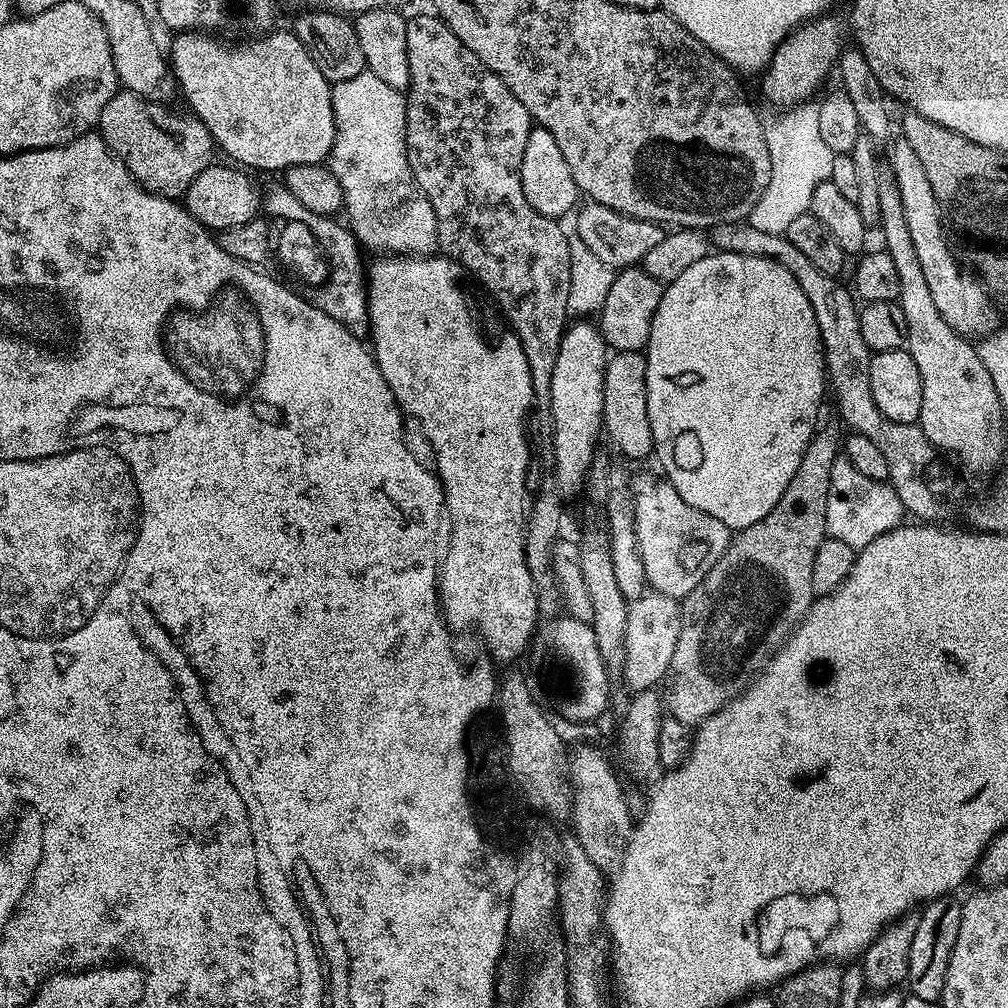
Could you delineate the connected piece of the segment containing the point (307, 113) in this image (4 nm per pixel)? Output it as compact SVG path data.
M192 30L175 39L172 52L170 48L170 67L179 91L188 99L191 115L197 116L206 130L210 130L219 151L221 148L229 161L248 170L257 168L260 172L280 174L294 166L324 164L331 157L336 141L332 84L314 66L314 58L310 58L295 31L273 30L263 38L240 42L237 48L223 44L220 41L223 39L204 30Z

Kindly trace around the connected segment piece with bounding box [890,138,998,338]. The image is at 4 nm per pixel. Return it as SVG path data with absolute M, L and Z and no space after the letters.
M902 138L897 139L897 144L892 148L890 171L896 180L898 192L902 194L902 210L906 213L906 226L910 229L910 239L913 240L914 250L918 253L922 275L926 277L926 282L930 286L934 306L938 306L938 314L942 314L942 318L950 322L950 326L959 336L984 338L995 333L998 328L997 305L983 283L969 275L956 259L944 230L944 222L940 218L940 207L934 198L934 190L930 190L926 170L922 167L918 154L914 154L910 142Z

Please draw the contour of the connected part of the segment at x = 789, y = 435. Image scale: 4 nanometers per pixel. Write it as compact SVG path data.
M713 251L702 258L702 262L694 262L694 266L689 266L665 287L662 302L658 302L658 310L650 326L646 355L646 406L650 414L650 430L654 434L654 456L660 459L668 483L678 490L678 494L682 494L682 498L686 498L686 502L690 502L690 506L694 506L694 510L702 510L702 514L718 518L718 522L722 522L729 530L739 530L754 526L754 522L762 522L762 518L766 518L766 514L778 506L778 498L782 498L786 486L790 486L790 478L798 474L798 462L802 462L802 454L806 454L806 446L818 428L816 419L820 416L824 392L826 396L824 343L820 341L818 318L814 318L806 290L798 286L790 270L778 266L778 262L770 258Z

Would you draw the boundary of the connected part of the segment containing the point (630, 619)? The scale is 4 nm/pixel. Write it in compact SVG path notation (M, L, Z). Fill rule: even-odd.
M646 592L629 603L623 647L628 652L624 660L624 674L635 691L655 687L667 676L680 632L680 604L675 597Z

